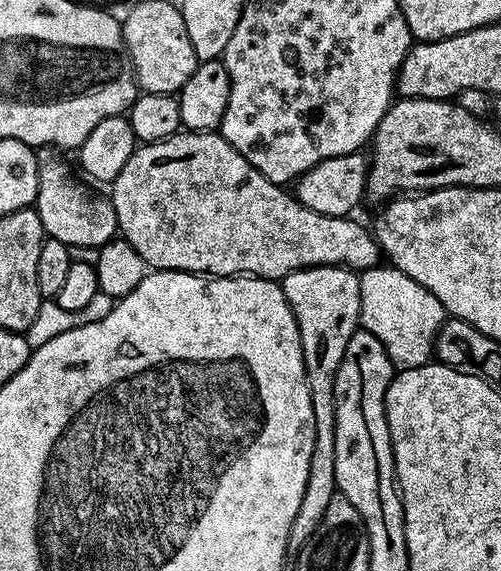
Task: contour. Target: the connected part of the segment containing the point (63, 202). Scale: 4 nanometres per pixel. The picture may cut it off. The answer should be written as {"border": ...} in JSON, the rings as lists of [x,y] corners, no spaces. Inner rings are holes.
{"border":[[[44,146],[36,149],[38,164],[37,198],[33,205],[41,220],[43,233],[48,239],[75,247],[101,248],[118,233],[116,211],[110,197],[103,197],[79,182],[70,166],[56,149]]]}

